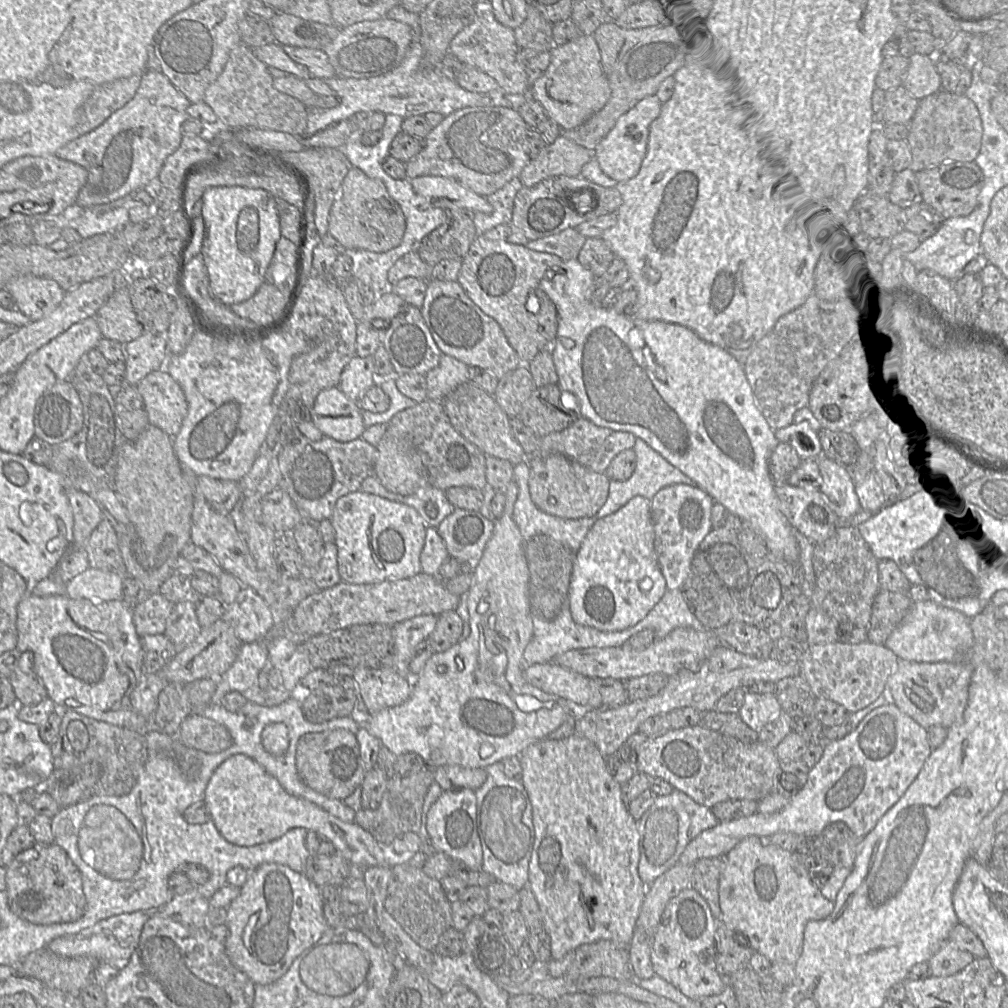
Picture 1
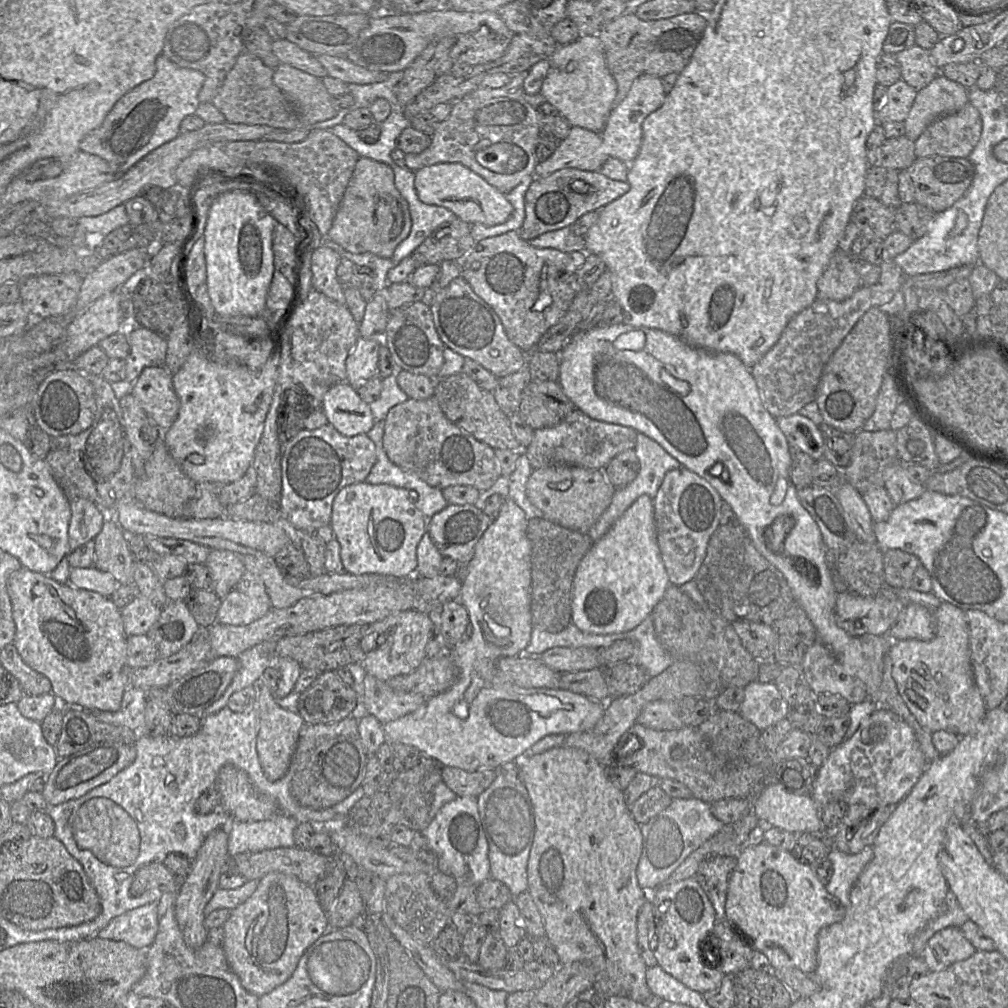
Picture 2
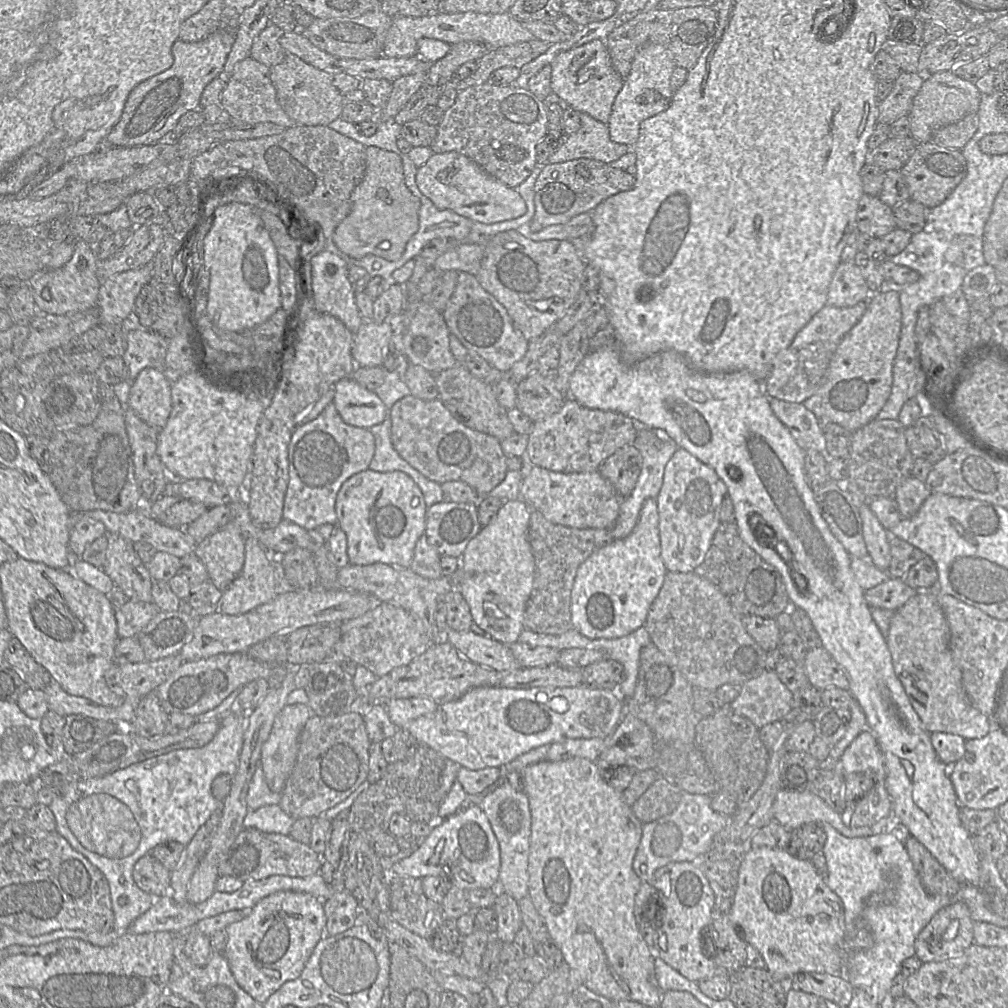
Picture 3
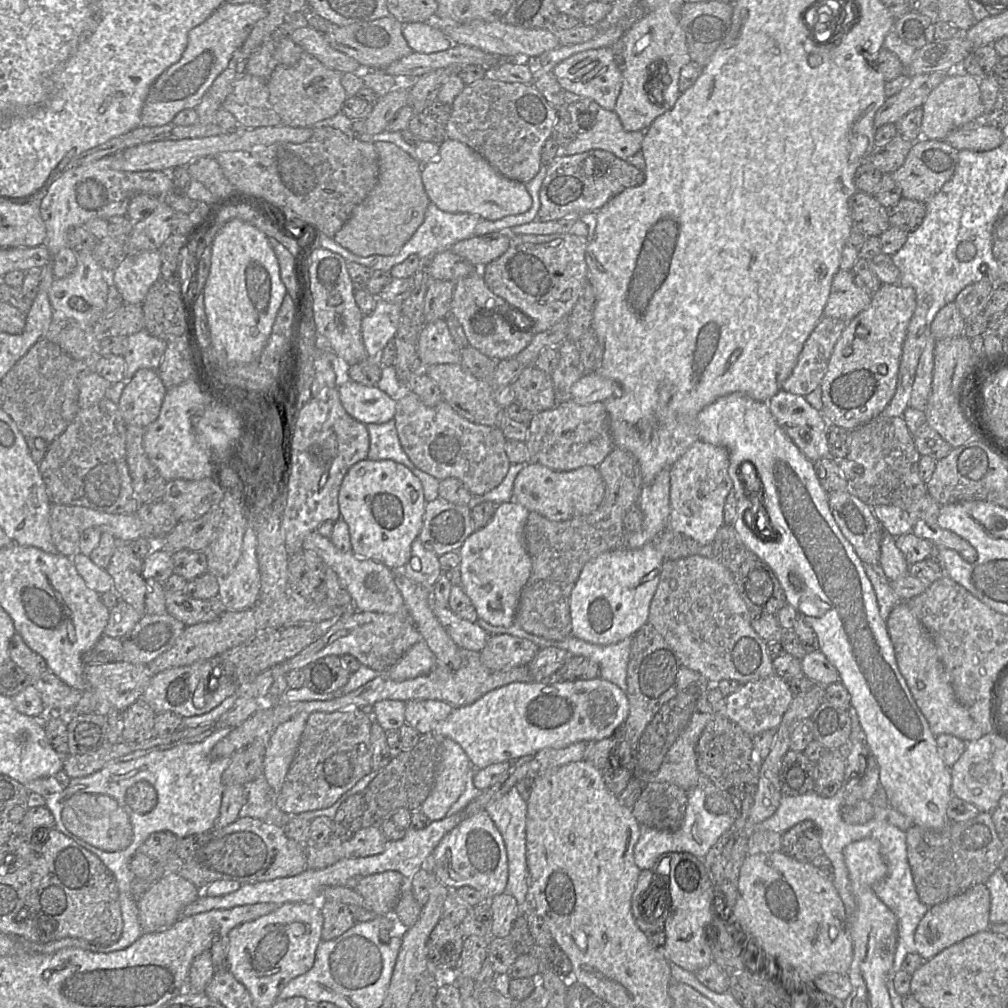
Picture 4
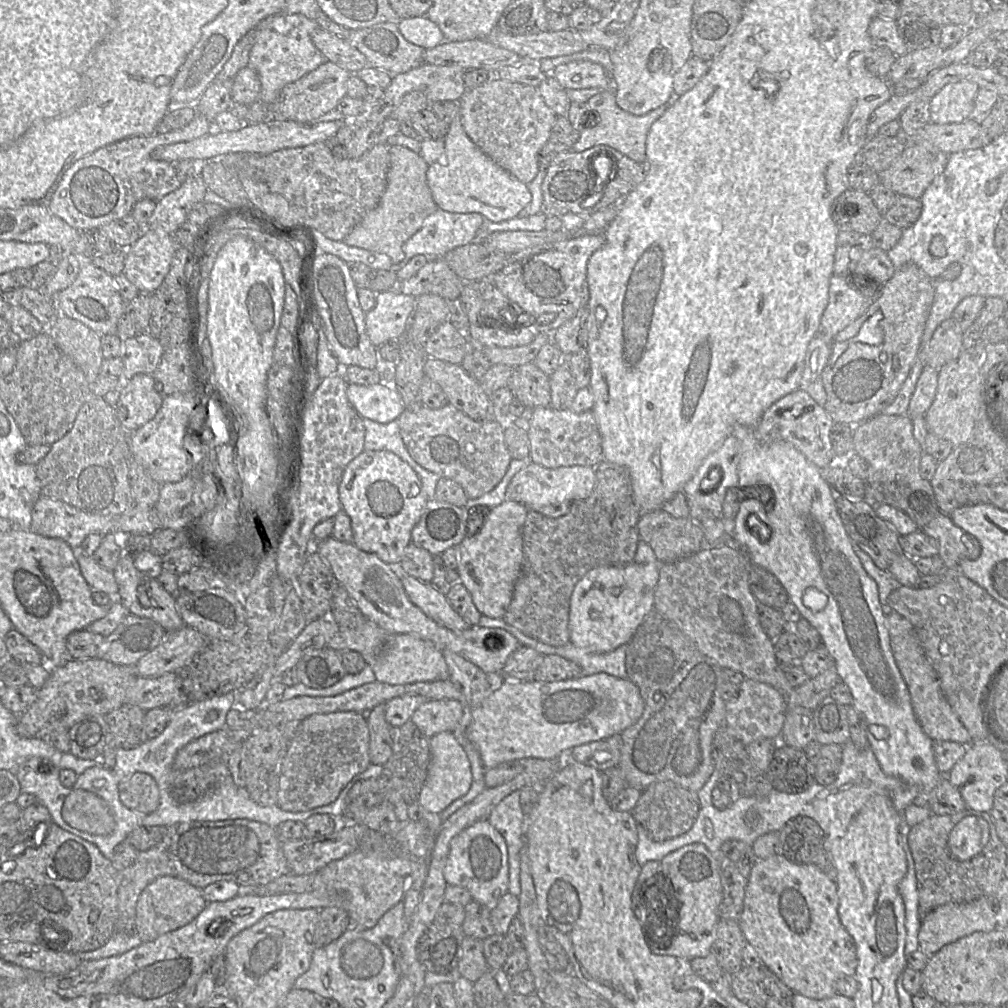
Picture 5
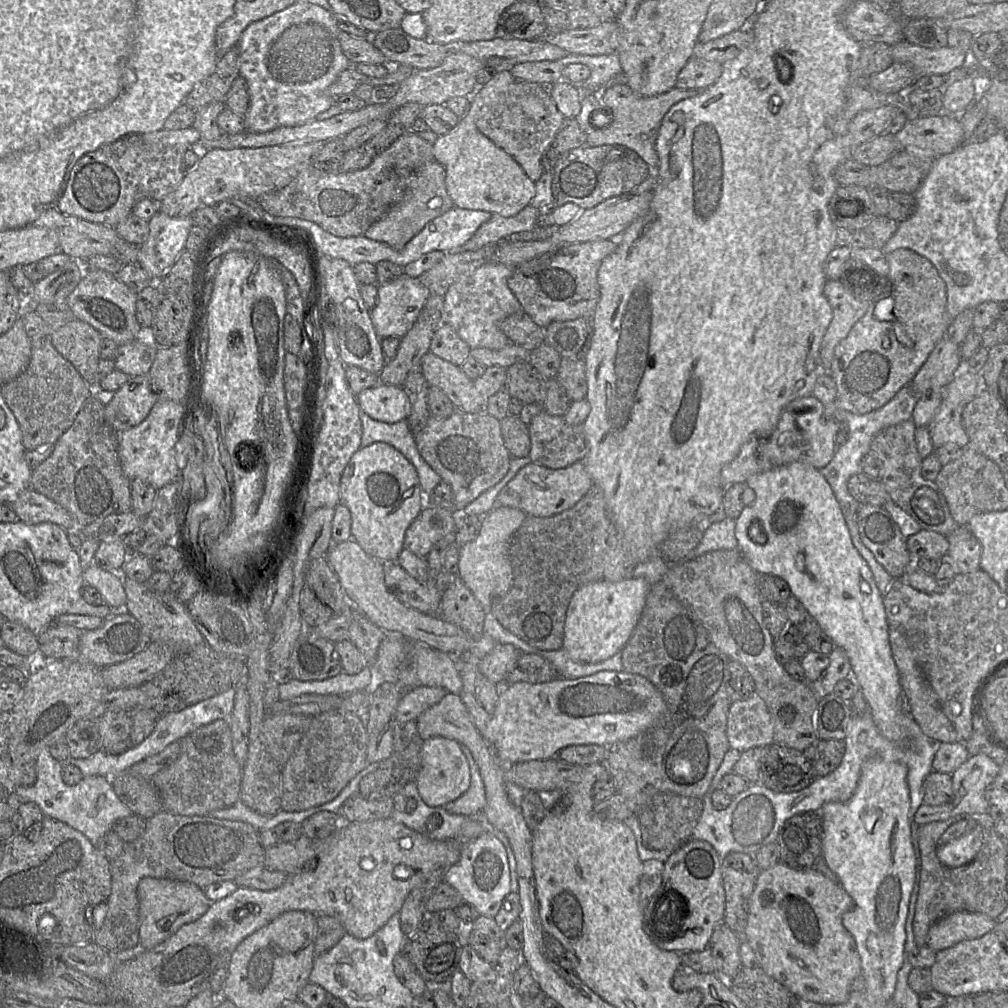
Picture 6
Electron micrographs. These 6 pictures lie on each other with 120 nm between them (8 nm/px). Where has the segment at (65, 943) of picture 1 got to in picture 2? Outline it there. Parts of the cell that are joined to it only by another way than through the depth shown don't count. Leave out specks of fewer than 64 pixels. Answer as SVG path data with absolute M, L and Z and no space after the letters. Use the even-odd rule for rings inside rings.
M158 902L129 910L115 918L97 938L123 941L134 948L148 948L158 931Z

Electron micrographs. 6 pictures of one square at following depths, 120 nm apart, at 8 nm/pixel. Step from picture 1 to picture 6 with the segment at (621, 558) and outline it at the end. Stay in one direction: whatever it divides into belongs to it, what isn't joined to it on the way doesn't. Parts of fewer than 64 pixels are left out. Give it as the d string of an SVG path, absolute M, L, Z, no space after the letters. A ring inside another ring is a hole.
M637 577L581 586L567 609L562 649L572 660L581 663L598 663L622 651L639 621L650 587L643 578Z

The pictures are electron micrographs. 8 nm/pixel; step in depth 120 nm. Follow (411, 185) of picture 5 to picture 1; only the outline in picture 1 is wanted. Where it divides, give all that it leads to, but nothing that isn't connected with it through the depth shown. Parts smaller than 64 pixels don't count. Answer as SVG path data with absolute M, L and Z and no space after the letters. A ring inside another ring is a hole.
M351 167L331 206L328 234L345 248L384 253L401 243L405 228L404 214L398 203L387 192L383 182L368 177L358 168Z

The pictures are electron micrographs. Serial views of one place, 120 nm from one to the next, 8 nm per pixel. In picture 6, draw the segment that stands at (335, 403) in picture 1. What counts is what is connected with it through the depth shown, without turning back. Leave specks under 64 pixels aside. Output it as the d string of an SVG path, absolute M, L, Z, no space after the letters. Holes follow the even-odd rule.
M378 383L356 395L360 409L372 419L394 423L408 416L409 399L401 386Z

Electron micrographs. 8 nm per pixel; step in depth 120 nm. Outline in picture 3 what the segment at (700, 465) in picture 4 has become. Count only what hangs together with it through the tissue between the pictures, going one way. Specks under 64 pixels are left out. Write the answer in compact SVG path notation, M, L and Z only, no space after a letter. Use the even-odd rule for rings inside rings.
M677 447L664 468L663 483L656 497L661 558L670 572L699 571L719 527L720 506L727 487L715 470L685 449Z

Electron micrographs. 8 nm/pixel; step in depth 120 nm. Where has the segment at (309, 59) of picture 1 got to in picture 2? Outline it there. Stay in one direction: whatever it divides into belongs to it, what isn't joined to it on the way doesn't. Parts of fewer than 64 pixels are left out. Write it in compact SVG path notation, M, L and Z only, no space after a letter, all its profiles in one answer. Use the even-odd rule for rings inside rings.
M315 55L327 70L327 75L347 84L373 84L384 81L390 73L371 71L356 65L345 56Z

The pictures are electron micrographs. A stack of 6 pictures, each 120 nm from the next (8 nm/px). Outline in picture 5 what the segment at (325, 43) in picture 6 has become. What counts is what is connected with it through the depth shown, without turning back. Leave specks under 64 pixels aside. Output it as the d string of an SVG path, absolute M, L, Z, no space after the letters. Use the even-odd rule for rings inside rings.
M282 12L269 16L255 27L255 40L250 50L248 67L253 69L261 82L260 101L272 104L282 88L328 61L314 45L311 35L320 28L317 23L303 14Z

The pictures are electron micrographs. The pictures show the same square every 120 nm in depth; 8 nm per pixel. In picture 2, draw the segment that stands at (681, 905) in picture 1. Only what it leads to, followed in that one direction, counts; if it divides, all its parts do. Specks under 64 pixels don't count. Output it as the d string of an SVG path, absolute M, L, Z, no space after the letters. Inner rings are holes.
M689 878L678 882L666 882L663 891L666 898L656 909L655 932L657 947L654 957L657 964L672 977L689 989L700 994L717 989L724 977L716 967L710 946L712 931L716 922L715 910L696 879Z

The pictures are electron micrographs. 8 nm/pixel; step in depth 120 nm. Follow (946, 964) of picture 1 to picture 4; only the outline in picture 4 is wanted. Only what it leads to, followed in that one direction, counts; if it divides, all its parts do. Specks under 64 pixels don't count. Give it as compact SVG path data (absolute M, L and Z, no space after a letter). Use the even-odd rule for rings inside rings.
M985 884L970 887L965 892L929 908L915 931L916 953L924 961L963 939L988 930L991 898Z

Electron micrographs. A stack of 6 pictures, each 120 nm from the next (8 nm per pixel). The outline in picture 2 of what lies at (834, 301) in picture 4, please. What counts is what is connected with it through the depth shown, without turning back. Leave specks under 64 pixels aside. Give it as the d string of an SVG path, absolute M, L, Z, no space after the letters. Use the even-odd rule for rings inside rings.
M836 250L817 282L818 297L842 301L860 288L861 278L857 273L850 253Z

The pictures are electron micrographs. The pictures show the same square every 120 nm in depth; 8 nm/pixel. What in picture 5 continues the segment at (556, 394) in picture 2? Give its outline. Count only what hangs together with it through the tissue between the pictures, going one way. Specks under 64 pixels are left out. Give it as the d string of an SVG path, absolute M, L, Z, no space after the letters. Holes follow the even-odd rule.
M533 362L513 368L508 388L525 408L550 406L550 378Z

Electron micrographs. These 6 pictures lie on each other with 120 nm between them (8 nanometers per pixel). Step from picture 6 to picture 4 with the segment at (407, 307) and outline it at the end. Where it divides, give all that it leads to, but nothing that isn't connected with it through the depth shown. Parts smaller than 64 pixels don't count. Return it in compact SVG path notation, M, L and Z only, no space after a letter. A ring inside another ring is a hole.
M376 298L371 313L361 322L362 341L371 360L377 360L385 345L394 338L400 320L401 304Z

